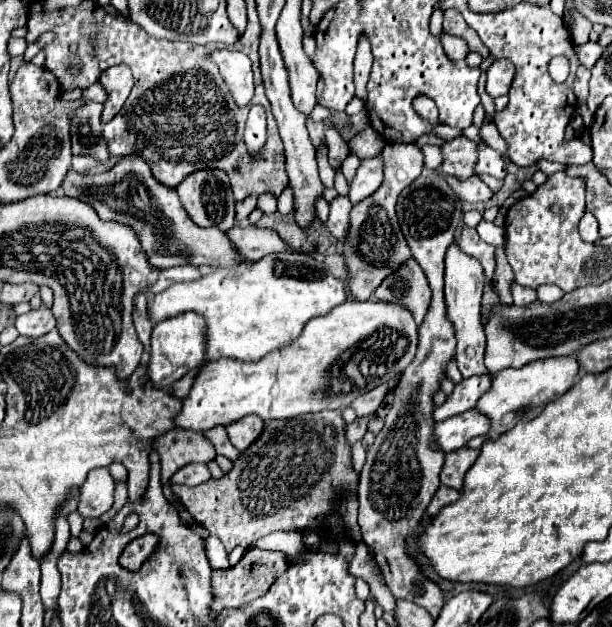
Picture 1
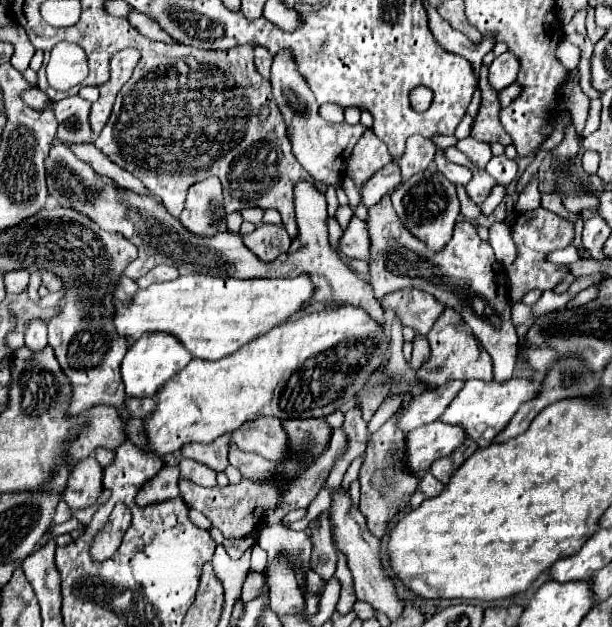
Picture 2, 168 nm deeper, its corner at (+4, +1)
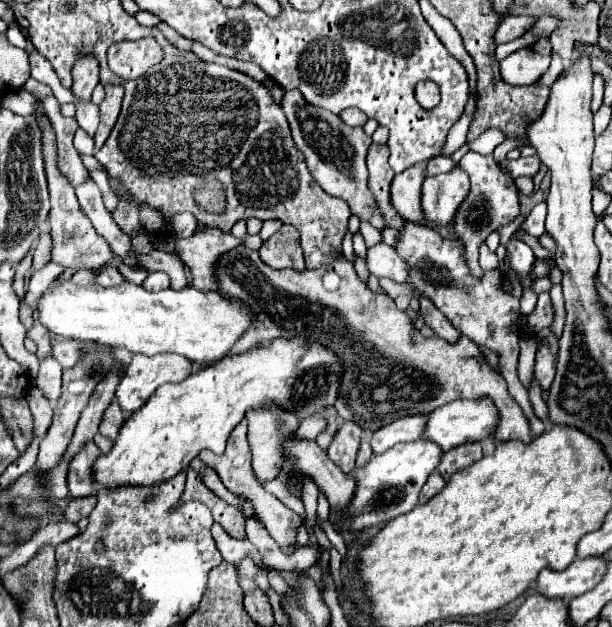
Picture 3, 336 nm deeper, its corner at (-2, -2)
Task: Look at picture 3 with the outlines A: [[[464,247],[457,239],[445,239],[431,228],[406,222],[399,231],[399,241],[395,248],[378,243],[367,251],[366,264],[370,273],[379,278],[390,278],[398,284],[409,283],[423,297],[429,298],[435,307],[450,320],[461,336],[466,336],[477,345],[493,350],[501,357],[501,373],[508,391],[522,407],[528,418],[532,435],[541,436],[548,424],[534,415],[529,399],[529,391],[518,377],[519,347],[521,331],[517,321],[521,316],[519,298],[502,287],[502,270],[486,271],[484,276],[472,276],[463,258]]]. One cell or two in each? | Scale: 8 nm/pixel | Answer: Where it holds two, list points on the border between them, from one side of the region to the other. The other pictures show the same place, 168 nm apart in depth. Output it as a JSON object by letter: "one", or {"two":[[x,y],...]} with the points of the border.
{"A":{"two":[[395,248],[408,264],[409,282]]}}

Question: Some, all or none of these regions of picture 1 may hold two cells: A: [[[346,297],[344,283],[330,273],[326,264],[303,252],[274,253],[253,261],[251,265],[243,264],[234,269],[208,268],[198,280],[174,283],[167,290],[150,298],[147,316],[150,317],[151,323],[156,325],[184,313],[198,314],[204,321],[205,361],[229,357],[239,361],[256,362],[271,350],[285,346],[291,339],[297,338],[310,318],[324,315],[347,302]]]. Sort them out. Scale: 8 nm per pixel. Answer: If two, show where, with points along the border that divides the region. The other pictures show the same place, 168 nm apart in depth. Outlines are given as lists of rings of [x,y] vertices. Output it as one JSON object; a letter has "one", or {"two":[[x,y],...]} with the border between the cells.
{"A":"one"}

